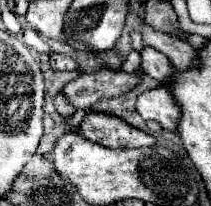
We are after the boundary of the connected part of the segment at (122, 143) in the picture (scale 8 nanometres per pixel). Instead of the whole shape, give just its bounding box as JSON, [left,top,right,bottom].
[79,109,155,147]

